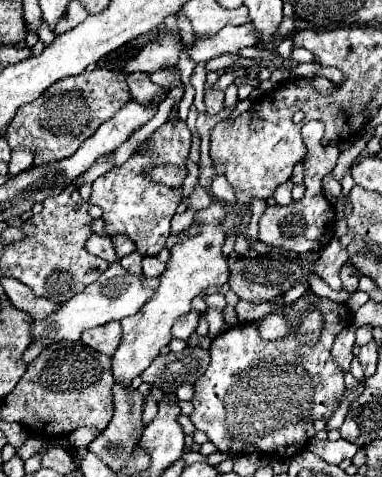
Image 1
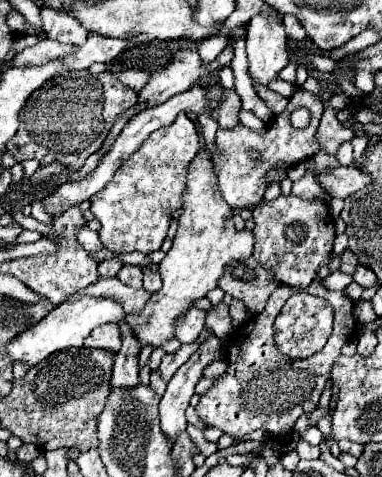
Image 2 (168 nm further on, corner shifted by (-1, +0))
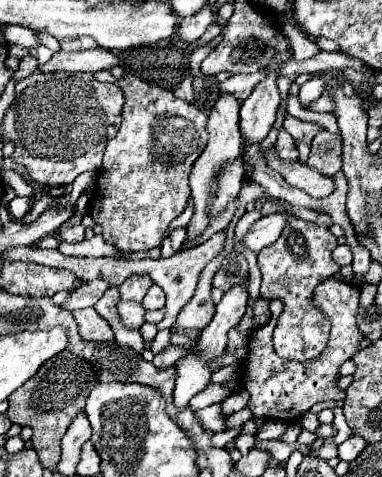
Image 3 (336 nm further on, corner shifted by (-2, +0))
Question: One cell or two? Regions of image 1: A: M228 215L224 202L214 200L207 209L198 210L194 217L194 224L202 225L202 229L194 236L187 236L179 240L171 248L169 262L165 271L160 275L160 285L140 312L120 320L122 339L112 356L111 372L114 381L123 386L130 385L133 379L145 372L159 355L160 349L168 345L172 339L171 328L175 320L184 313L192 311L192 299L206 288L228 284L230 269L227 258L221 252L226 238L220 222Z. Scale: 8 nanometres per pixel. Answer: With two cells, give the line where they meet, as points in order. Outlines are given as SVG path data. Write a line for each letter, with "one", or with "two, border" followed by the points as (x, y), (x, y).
A: one

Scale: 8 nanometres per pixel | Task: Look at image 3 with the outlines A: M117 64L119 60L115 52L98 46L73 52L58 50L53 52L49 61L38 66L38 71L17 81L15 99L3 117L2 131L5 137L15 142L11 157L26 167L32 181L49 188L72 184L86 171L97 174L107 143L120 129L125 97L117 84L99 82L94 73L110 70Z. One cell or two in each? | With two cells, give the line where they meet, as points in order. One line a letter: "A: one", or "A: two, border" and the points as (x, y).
A: two, border (36, 71), (88, 71), (93, 73)

